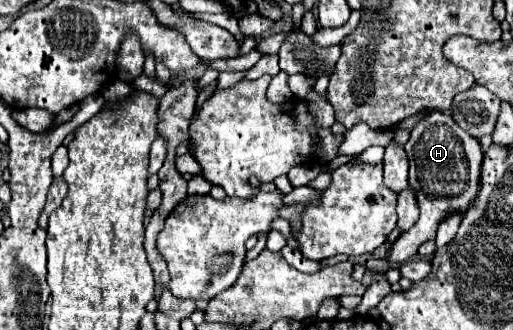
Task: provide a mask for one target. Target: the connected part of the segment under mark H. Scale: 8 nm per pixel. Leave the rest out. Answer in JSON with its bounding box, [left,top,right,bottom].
[387,112,483,264]

